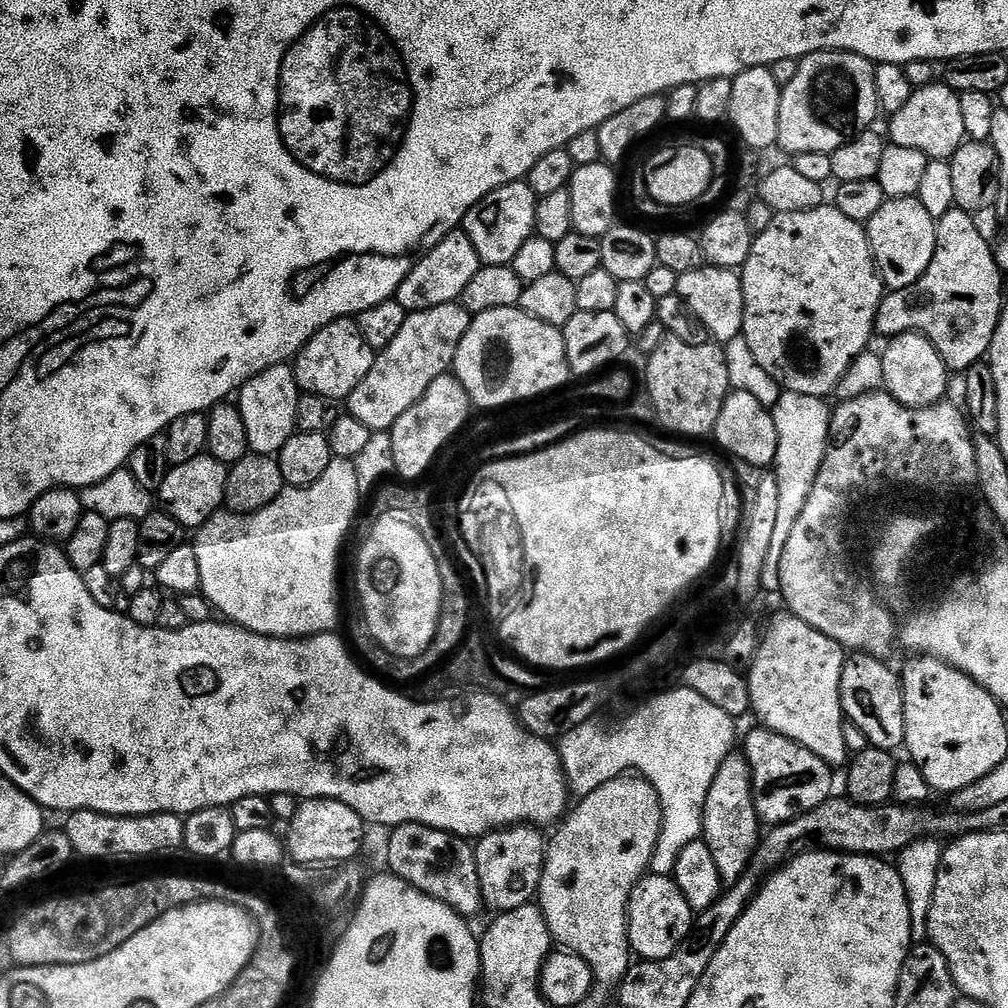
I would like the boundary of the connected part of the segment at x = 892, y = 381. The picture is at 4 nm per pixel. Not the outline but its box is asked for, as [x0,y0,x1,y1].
[880,331,950,408]

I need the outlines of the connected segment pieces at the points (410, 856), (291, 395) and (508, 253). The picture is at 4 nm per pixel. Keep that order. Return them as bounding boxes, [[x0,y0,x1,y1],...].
[[388,824,485,918],[238,363,298,457],[463,180,538,265]]

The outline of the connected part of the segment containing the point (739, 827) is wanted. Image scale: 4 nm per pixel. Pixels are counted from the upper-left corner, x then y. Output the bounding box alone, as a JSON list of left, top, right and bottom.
[702,754,762,882]

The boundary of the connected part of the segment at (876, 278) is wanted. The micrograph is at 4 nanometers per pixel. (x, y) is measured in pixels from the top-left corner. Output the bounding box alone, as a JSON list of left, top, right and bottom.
[742,206,886,397]

